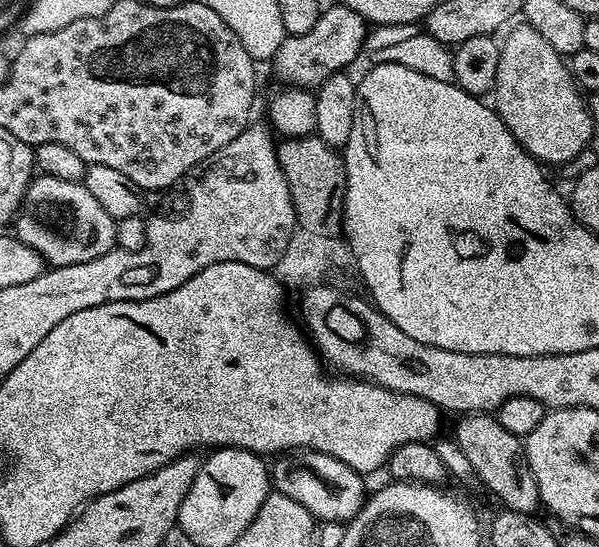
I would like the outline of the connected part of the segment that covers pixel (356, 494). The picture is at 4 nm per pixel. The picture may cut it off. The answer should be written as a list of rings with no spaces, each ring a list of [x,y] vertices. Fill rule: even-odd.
[[[292,449],[278,454],[274,461],[269,469],[274,492],[301,503],[315,516],[316,522],[346,523],[358,515],[369,496],[364,474],[353,471],[353,467],[341,463],[341,459],[333,459],[333,455],[325,455],[325,451]]]

